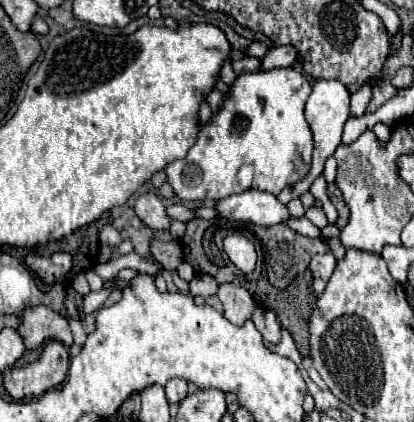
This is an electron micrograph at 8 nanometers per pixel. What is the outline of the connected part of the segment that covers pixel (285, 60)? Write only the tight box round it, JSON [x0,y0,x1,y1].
[260,45,296,71]

